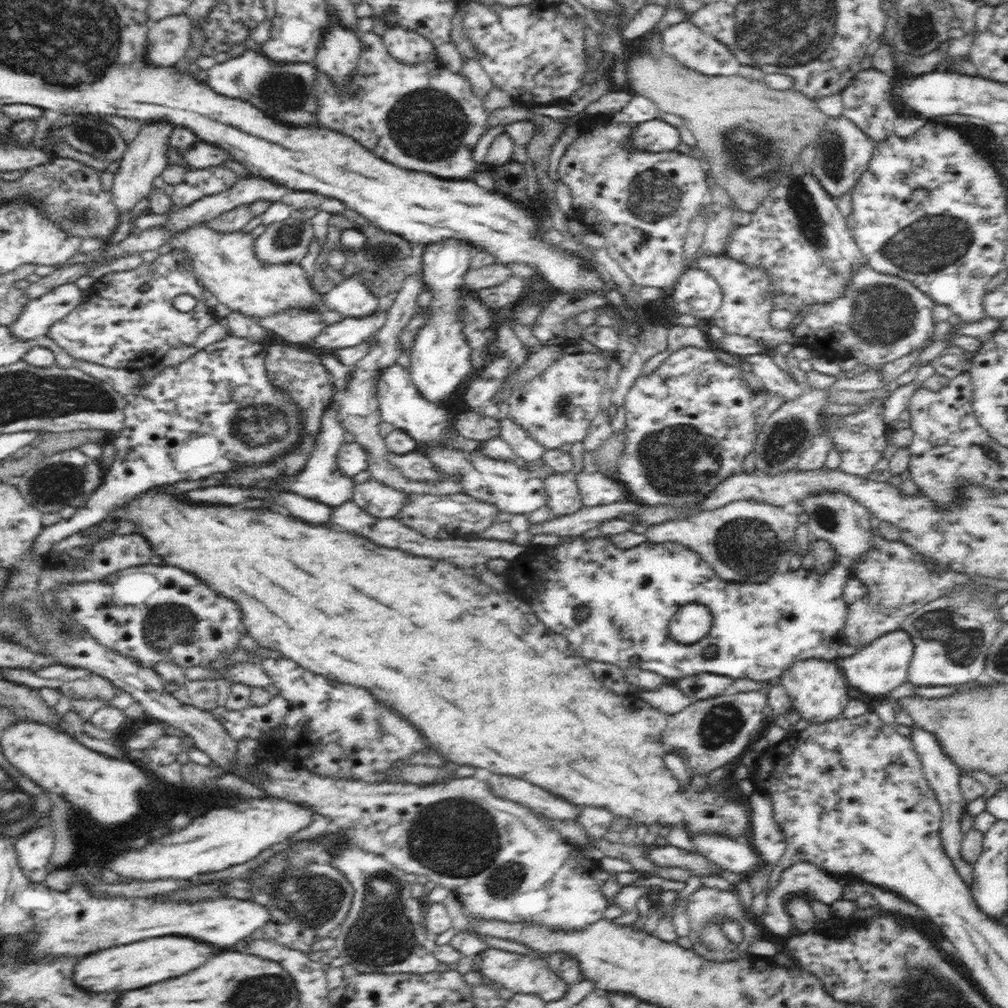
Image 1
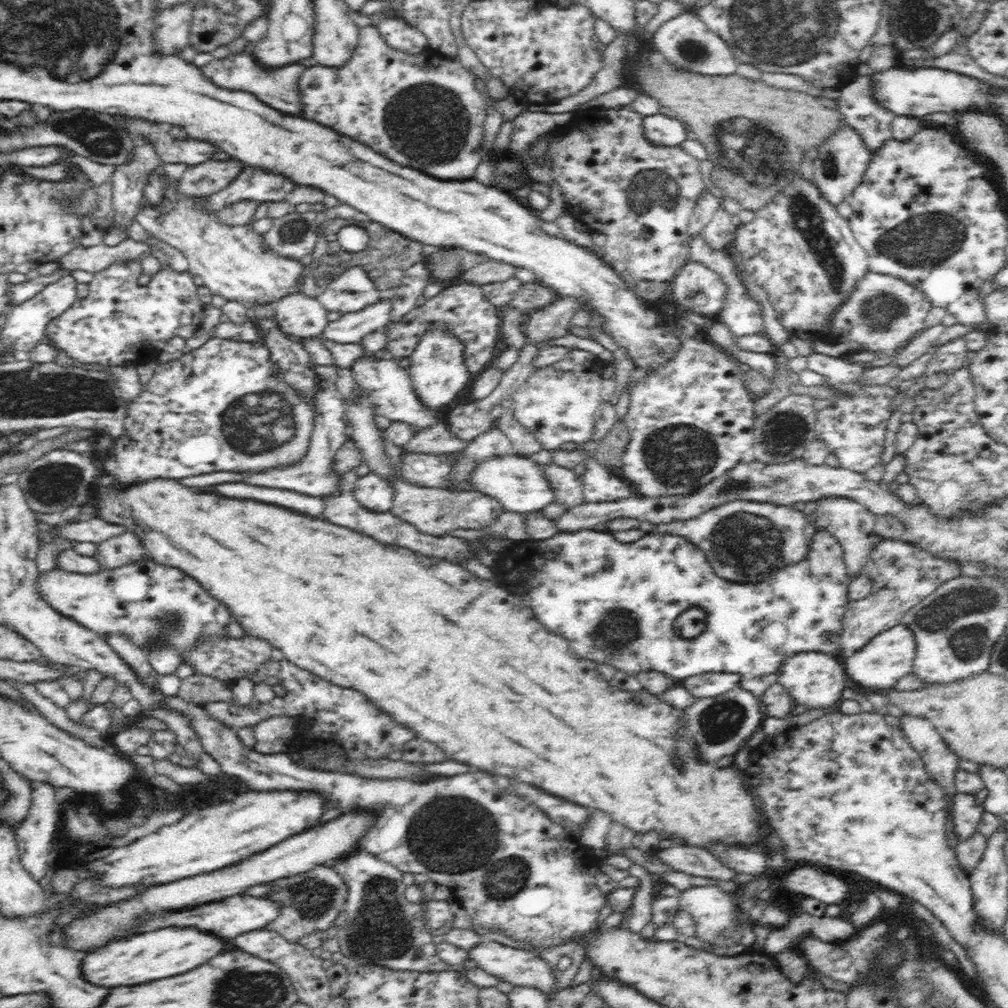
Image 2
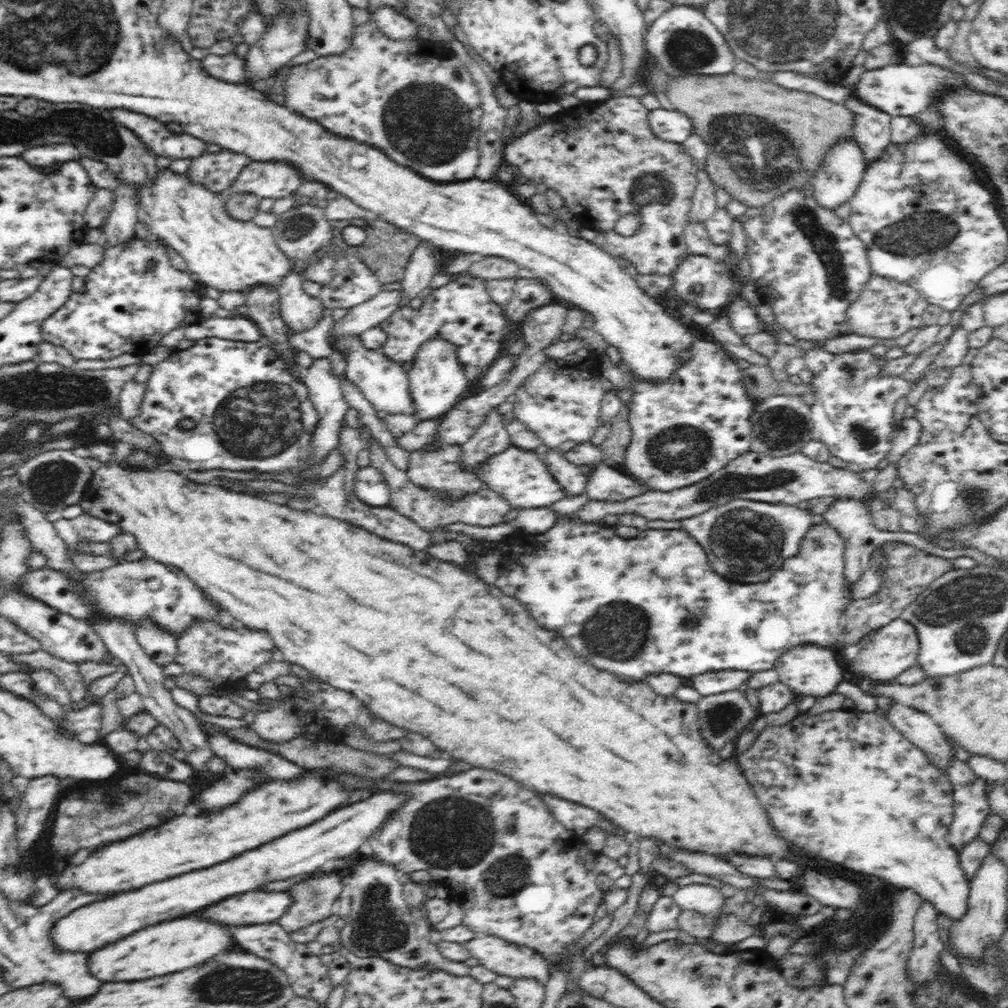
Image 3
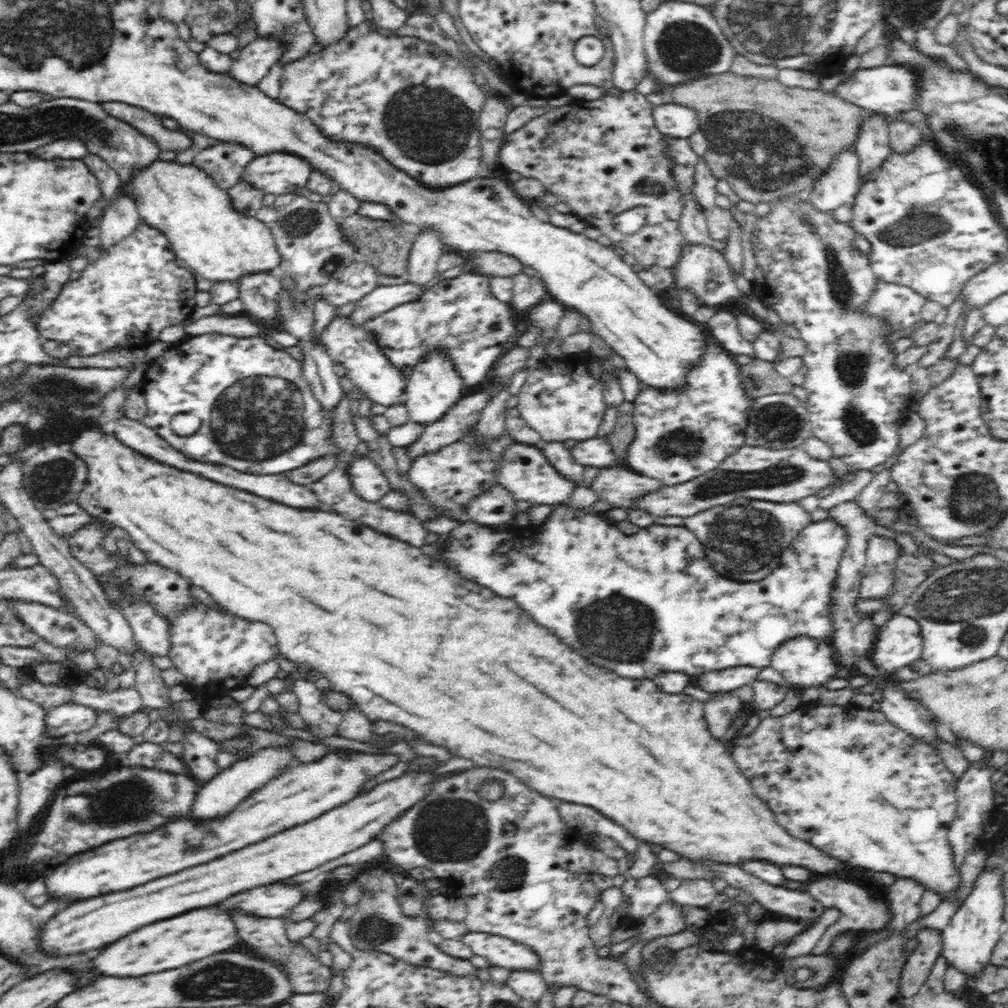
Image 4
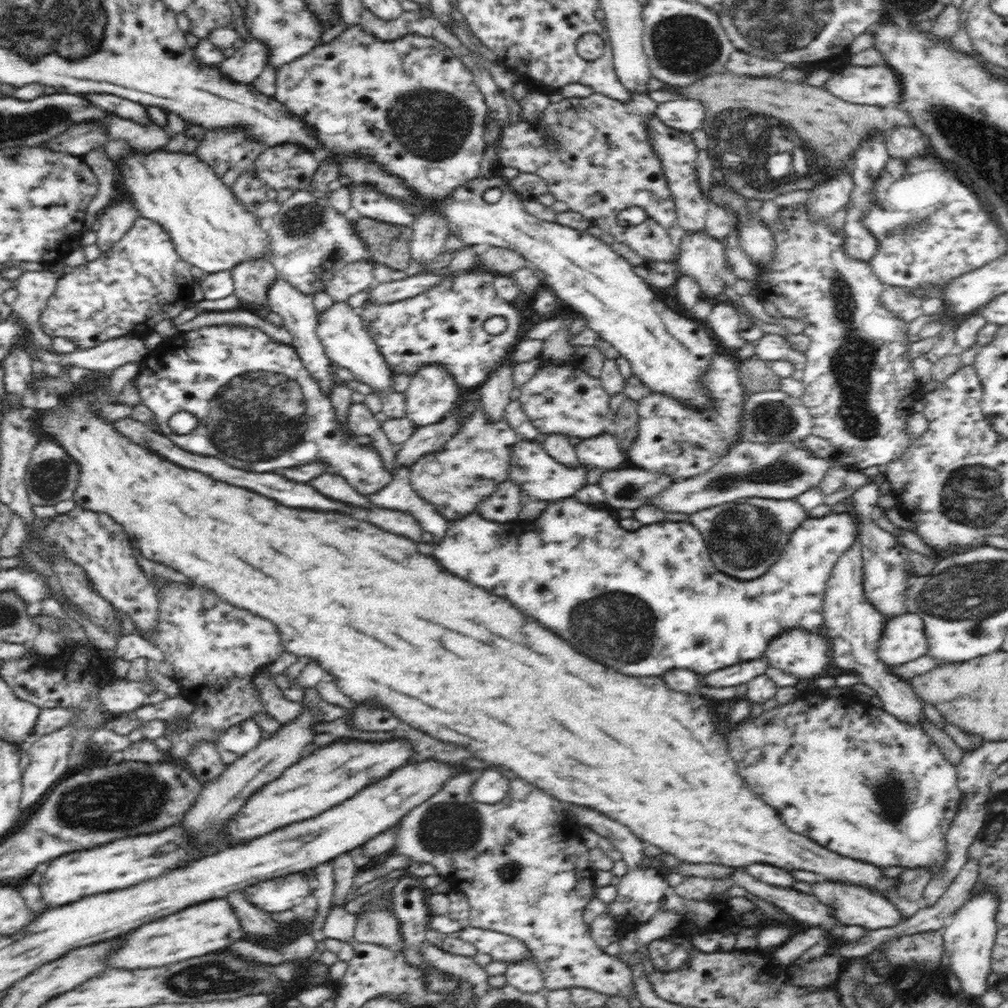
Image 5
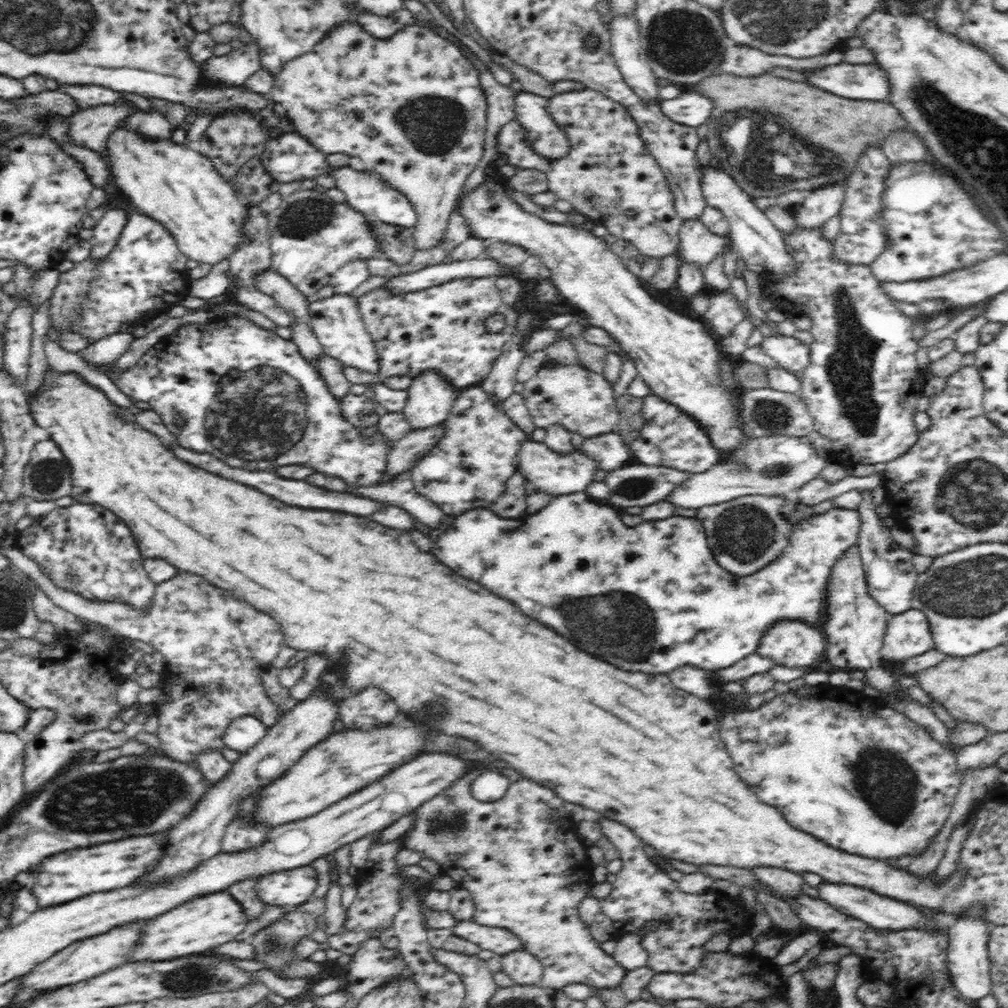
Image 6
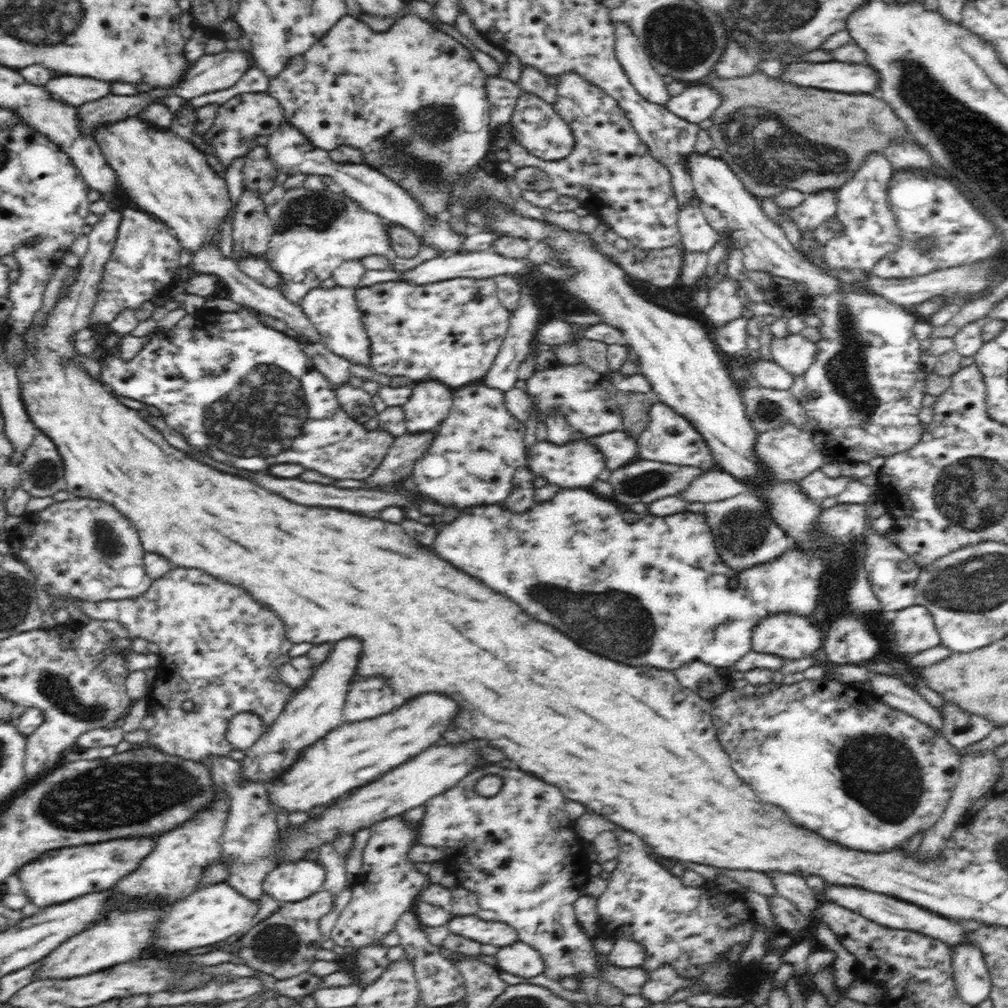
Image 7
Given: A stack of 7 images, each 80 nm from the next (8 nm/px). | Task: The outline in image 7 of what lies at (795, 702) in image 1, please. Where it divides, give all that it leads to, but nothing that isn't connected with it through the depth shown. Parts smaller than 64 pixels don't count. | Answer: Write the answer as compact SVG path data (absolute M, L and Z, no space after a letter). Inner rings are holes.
M780 612L764 618L760 625L753 629L751 650L758 653L768 653L784 660L800 660L814 654L823 646L822 632L814 626L812 617L800 616L791 612Z

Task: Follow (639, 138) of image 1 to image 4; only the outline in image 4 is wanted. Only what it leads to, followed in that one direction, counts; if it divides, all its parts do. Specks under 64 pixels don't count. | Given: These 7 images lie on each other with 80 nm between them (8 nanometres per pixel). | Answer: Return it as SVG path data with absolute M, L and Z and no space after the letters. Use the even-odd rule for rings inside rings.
M674 102L655 106L652 111L655 127L662 135L688 138L699 128L699 116L693 108Z

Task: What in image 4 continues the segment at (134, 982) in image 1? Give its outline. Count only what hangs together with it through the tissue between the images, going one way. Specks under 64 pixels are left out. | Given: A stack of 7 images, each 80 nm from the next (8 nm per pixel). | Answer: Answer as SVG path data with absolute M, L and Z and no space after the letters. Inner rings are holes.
M210 906L210 908L180 914L170 920L154 922L110 944L108 948L100 950L98 956L93 957L92 966L104 976L124 976L124 978L186 966L190 962L212 956L216 952L224 952L240 942L236 925L230 916L232 915L229 910Z

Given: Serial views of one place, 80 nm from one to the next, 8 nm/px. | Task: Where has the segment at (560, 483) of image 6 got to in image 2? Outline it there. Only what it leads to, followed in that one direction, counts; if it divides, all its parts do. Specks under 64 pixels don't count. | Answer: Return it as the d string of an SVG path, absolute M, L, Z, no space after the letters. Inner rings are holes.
M506 454L479 462L469 474L467 480L474 491L496 499L504 511L516 513L540 512L550 503L554 503L554 491L547 482L544 468L535 463L529 456Z

